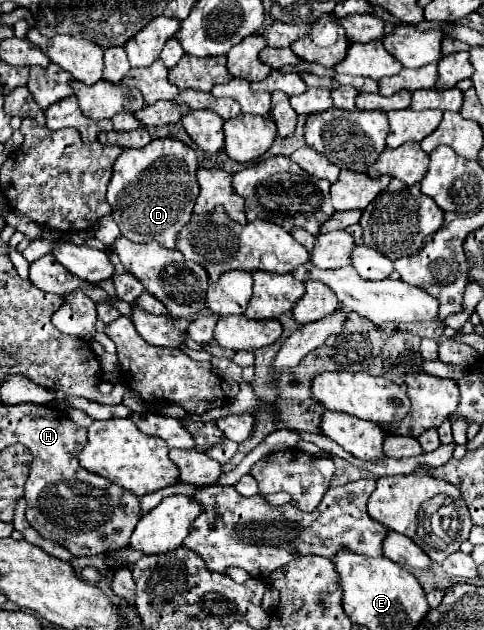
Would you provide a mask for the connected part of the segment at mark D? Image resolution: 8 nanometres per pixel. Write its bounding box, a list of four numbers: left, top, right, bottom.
[107,139,199,249]

